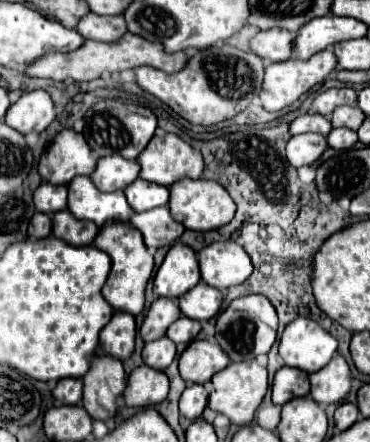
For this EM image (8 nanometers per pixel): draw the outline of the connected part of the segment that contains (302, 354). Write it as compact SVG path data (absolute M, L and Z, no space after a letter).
M298 318L284 328L278 348L286 366L312 374L330 362L338 342L318 322Z

